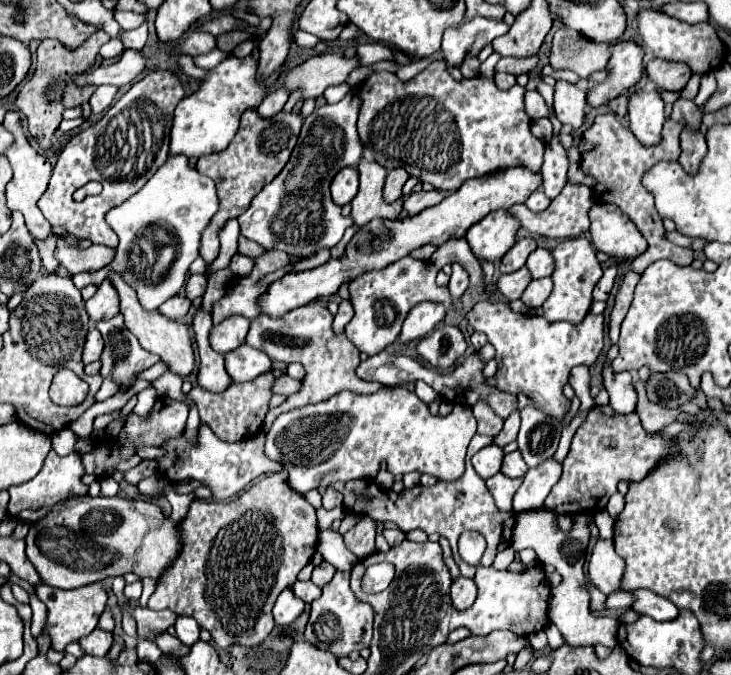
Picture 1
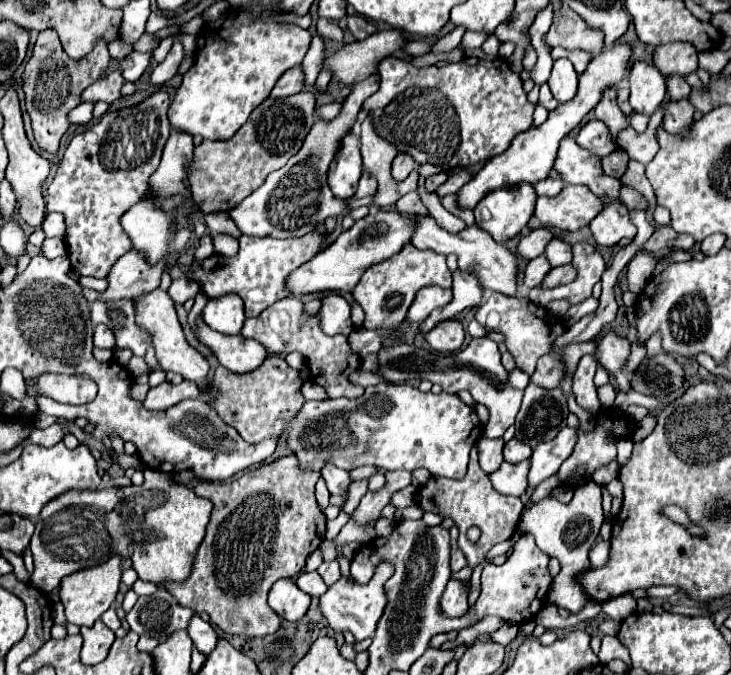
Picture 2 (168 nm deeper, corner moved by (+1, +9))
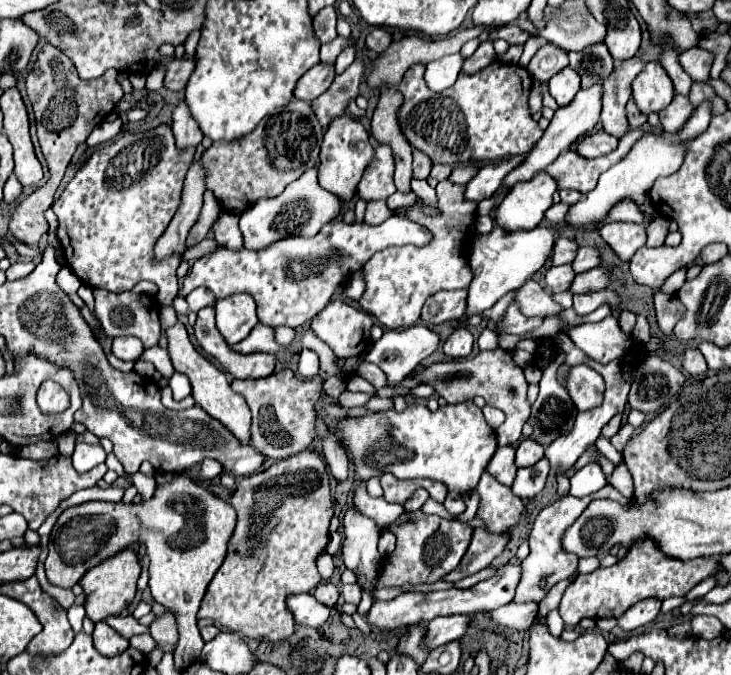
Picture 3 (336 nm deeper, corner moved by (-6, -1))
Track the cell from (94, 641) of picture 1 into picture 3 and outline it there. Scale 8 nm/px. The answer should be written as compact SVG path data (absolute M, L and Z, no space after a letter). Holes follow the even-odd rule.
M98 622L94 626L92 640L94 640L94 648L102 656L106 656L106 658L118 656L118 654L122 654L130 646L130 642L126 638L122 638L116 630L112 630L106 622Z

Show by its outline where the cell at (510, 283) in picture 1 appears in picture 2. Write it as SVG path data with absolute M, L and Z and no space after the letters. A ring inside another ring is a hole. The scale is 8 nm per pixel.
M539 256L539 258L529 260L529 264L525 268L523 284L527 288L537 288L543 282L543 276L547 276L549 270L551 270L551 264L547 264L547 258L545 256Z

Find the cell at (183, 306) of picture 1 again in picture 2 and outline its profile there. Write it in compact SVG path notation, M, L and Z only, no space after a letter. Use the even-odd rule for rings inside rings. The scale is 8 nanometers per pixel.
M181 276L181 278L173 280L173 284L171 284L171 288L169 288L167 294L171 296L173 302L185 304L189 298L195 298L199 294L199 284L193 282L193 280L189 280L189 278L185 278L185 276Z

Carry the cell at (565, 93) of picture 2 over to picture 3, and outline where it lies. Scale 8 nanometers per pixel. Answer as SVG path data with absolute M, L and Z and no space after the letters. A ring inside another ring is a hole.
M564 68L548 80L548 88L558 106L568 106L580 90L580 76L572 68Z

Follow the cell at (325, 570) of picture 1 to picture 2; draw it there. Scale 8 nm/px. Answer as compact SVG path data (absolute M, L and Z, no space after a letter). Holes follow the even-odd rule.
M333 560L333 562L323 562L317 572L321 574L321 578L323 578L329 586L335 584L335 580L341 578L341 570L339 570L339 562L337 562L337 560Z

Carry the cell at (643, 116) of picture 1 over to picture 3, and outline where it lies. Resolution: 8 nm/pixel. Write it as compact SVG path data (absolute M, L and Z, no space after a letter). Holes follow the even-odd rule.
M648 62L634 78L632 98L644 114L662 112L672 102L674 88L660 62Z

